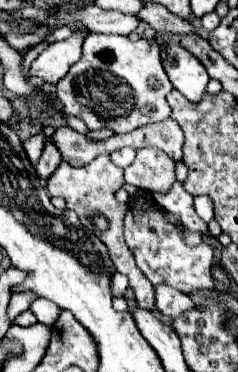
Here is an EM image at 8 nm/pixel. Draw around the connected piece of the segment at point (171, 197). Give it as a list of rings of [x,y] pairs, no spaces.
[[[176,181],[174,187],[164,193],[164,195],[154,195],[154,201],[164,207],[170,213],[176,213],[176,217],[190,229],[190,231],[198,231],[202,235],[212,235],[208,225],[196,215],[194,211],[194,203],[192,203],[192,195],[188,195],[184,191],[184,187]]]

